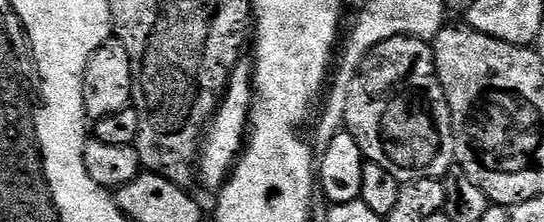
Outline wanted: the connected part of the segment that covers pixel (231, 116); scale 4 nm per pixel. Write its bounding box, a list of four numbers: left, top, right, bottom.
[200,64,255,191]

